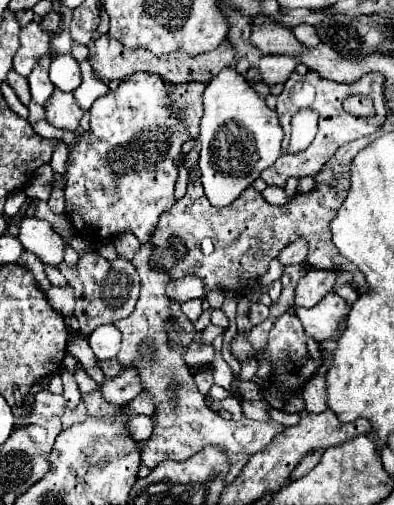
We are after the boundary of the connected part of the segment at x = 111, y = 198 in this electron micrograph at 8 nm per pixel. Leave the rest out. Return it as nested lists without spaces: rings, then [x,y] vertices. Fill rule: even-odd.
[[[156,74],[126,76],[114,90],[110,88],[92,104],[90,116],[90,130],[82,132],[80,140],[70,148],[66,174],[54,172],[54,180],[62,182],[66,214],[78,234],[90,236],[98,242],[108,242],[114,236],[130,230],[144,244],[152,238],[160,214],[172,208],[176,202],[176,158],[182,154],[182,146],[188,140],[184,116],[174,108],[174,100],[166,88],[166,82]]]

